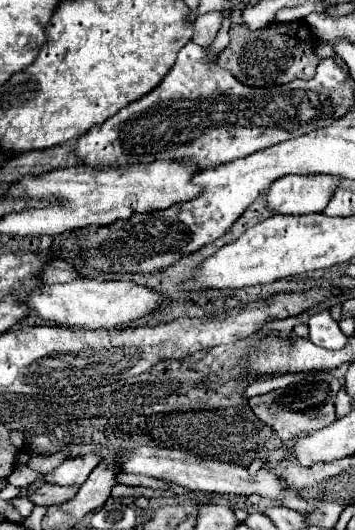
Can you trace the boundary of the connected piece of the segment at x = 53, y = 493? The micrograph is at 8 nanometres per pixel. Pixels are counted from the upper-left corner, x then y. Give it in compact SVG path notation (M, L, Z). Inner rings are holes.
M43 483L39 489L33 489L31 485L19 487L21 499L29 499L33 505L45 505L45 507L65 503L75 493L77 493L77 487L57 487L57 485L49 485L49 483Z

